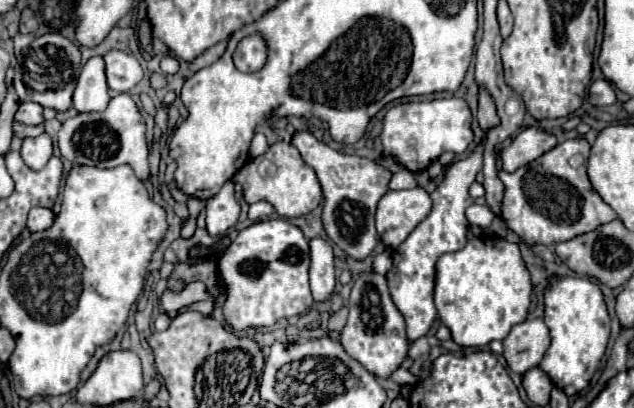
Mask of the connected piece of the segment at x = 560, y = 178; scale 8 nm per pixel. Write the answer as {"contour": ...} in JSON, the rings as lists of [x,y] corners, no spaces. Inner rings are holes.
{"contour":[[[569,139],[559,143],[539,159],[521,167],[515,173],[499,171],[499,179],[505,185],[501,201],[501,217],[513,229],[521,241],[529,247],[533,245],[553,245],[569,241],[577,235],[589,233],[599,225],[613,221],[615,211],[599,197],[587,177],[589,143],[579,139]]]}

